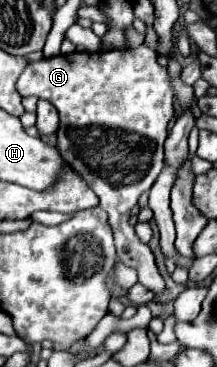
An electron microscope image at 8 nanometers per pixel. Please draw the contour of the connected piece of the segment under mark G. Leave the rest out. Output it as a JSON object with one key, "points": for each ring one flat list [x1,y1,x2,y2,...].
{"points":[[141,45,135,49,43,57,23,69,17,91,23,97,45,99,57,109,61,119,57,149,61,157,85,179,107,211,119,261,123,265,133,263,127,267,139,273,139,283,159,297,165,291,165,281,157,271,151,249,137,239,129,225,129,211,137,205,141,193,151,189,163,169,163,143,173,117,175,91,171,75,157,63,157,53]]}

